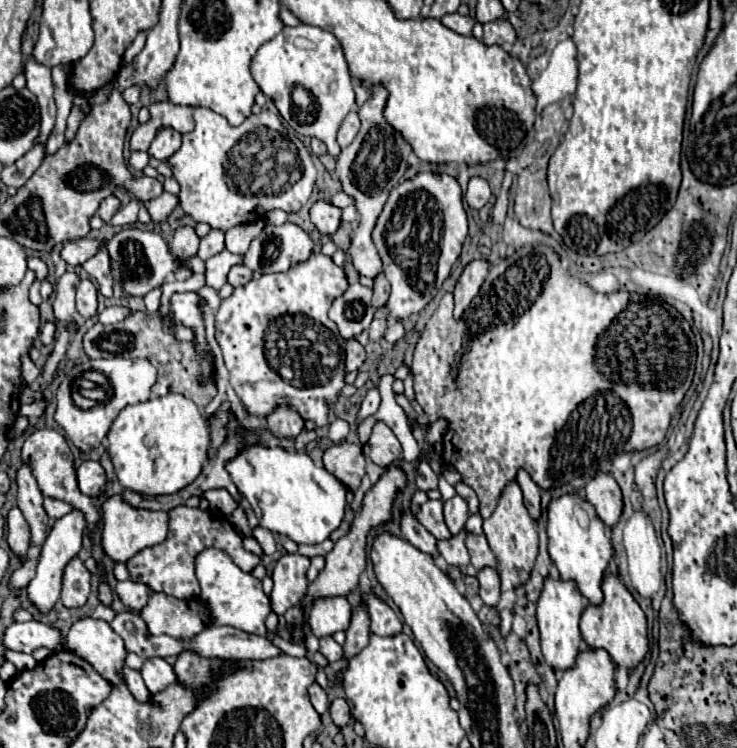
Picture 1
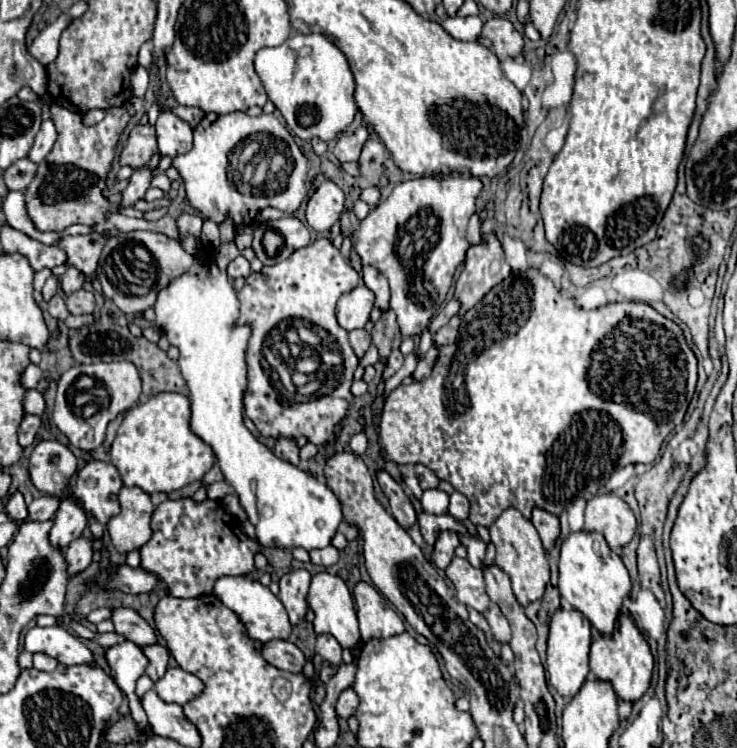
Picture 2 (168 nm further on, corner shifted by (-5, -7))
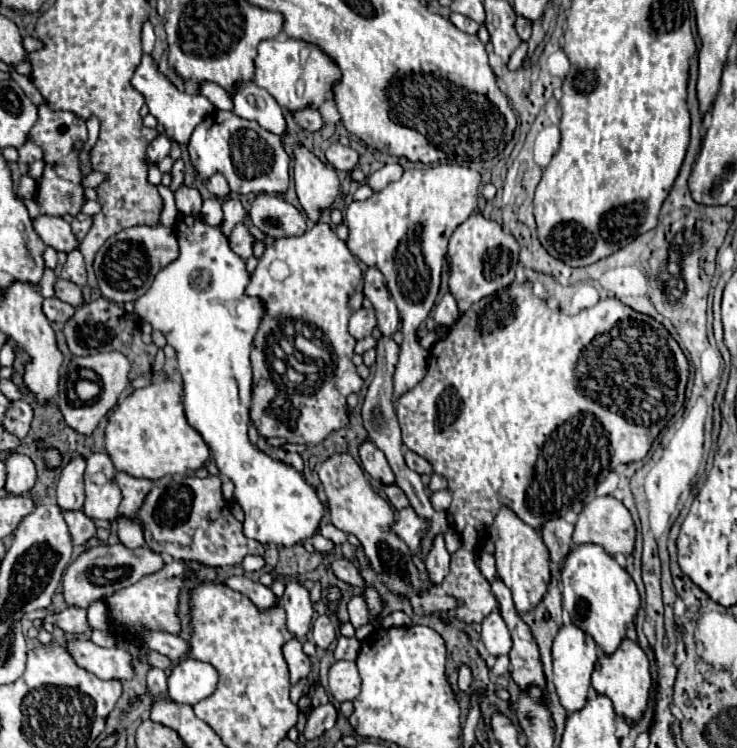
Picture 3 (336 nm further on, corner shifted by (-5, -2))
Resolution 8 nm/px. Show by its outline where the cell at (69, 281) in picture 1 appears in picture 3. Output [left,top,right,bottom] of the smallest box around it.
[61,250,87,288]

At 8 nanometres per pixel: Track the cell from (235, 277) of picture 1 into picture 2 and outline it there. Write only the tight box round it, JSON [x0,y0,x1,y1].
[227,257,251,279]

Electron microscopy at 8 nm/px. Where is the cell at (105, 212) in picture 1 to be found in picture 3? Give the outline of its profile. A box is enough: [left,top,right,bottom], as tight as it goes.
[145,132,171,166]

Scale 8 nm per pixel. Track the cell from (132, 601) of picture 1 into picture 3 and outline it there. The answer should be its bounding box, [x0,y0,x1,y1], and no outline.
[63,544,163,608]

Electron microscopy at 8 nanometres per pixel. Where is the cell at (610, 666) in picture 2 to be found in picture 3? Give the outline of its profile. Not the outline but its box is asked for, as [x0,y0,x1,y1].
[593,638,651,722]

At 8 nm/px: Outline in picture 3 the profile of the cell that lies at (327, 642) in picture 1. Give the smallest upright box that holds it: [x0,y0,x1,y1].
[313,616,337,650]

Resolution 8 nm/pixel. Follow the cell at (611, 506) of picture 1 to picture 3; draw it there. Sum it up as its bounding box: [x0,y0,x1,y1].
[573,496,635,556]

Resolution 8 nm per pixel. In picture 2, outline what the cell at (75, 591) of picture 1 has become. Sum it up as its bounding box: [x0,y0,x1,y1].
[65,535,93,575]

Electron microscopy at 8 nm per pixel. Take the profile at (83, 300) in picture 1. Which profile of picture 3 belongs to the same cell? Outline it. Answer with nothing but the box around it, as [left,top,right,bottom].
[55,278,83,308]

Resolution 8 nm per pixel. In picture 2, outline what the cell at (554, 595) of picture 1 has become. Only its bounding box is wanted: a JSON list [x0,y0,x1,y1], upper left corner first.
[547,609,591,697]

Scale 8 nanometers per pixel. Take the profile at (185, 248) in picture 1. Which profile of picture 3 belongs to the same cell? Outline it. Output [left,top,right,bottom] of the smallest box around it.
[175,186,201,216]

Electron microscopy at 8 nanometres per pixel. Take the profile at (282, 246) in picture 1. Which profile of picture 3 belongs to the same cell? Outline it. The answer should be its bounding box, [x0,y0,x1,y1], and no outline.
[249,194,305,238]

